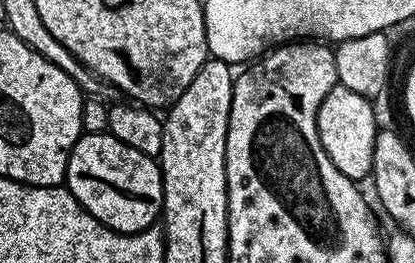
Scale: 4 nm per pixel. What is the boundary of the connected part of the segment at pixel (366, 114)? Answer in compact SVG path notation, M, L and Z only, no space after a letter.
M338 83L330 91L330 95L322 99L322 107L318 107L318 119L316 120L318 139L322 139L322 147L326 155L330 155L330 163L334 163L334 167L338 167L342 175L346 175L351 181L357 183L363 182L363 177L367 178L371 174L374 163L374 143L378 124L376 125L376 113L372 110L372 105L373 102L369 98L358 95L358 91L350 91L346 86Z

